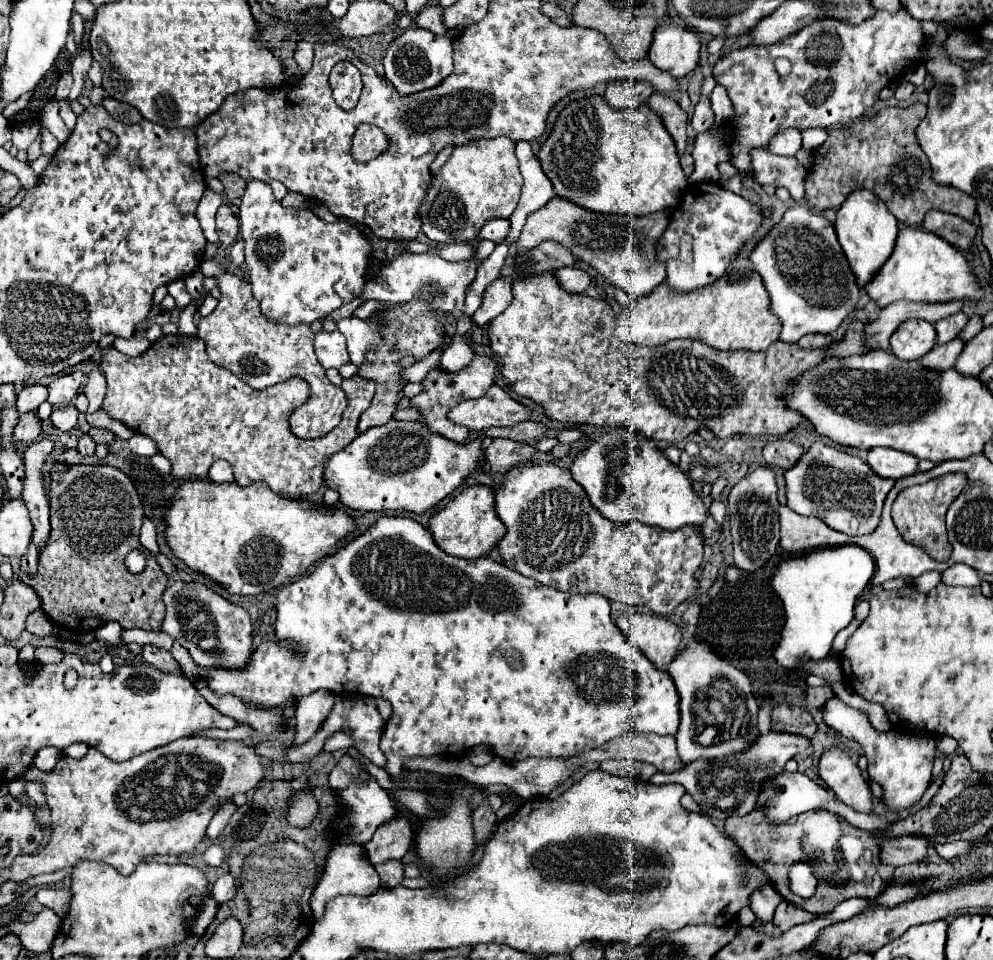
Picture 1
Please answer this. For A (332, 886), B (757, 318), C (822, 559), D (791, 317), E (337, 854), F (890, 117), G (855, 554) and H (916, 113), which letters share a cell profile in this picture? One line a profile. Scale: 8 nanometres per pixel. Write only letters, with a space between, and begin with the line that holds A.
A E
B
C G
D
F H

